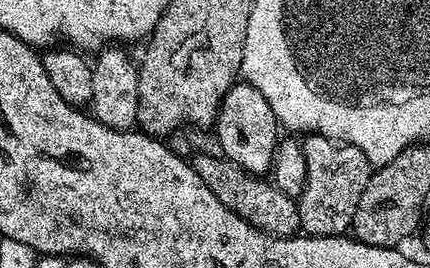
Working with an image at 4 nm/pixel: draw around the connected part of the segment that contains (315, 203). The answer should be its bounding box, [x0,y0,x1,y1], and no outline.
[297,135,373,237]

